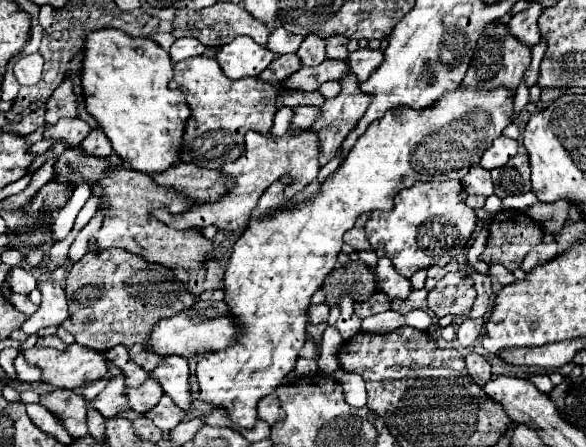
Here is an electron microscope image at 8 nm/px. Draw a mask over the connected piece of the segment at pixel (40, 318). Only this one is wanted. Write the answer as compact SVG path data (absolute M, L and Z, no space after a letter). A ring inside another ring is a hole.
M43 281L39 283L39 289L43 295L43 301L39 309L31 317L27 317L27 321L21 327L27 335L35 335L41 327L49 327L49 325L57 327L69 317L69 307L67 307L67 297L63 287Z

